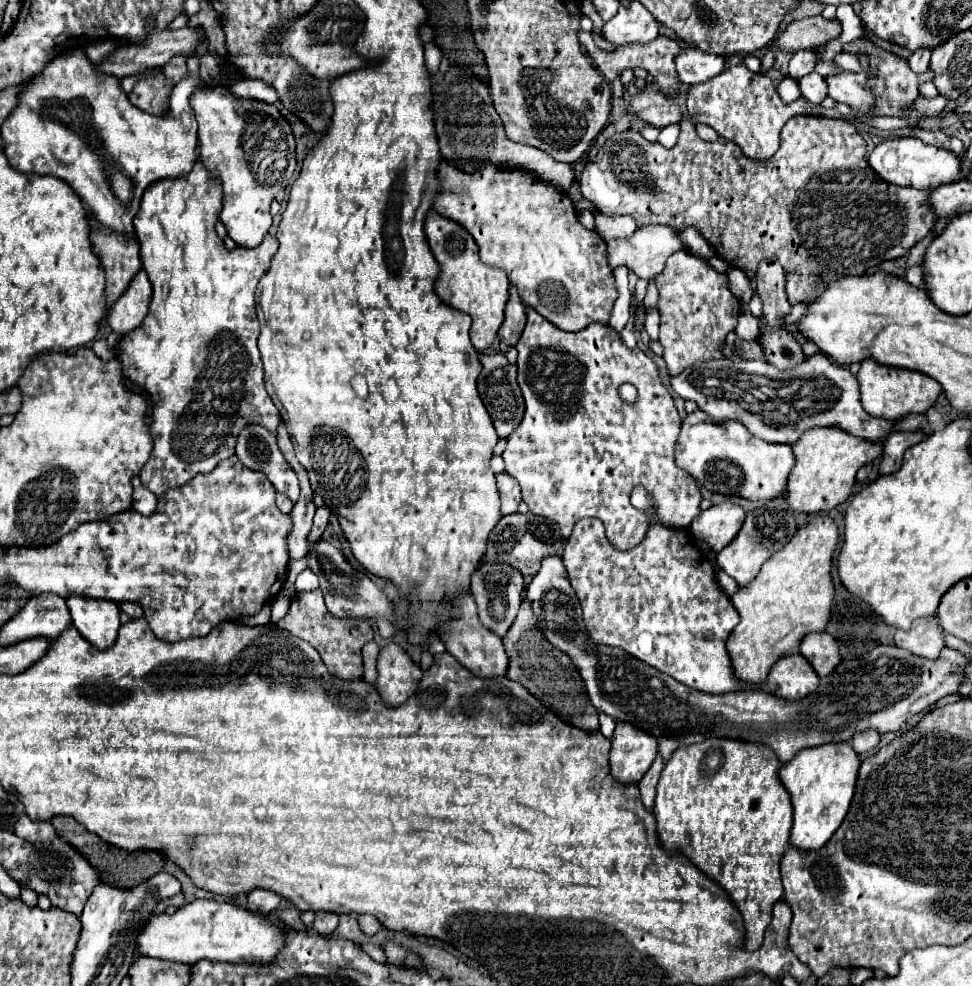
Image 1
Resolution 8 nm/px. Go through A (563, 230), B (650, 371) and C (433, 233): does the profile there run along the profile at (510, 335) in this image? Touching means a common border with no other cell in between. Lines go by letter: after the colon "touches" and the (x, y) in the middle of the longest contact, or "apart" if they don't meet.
A: touches (519, 295)
B: touches (524, 327)
C: touches (504, 310)

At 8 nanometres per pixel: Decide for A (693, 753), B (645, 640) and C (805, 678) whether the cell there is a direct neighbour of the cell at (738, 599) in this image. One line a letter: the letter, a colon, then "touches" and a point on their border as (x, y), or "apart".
A: apart
B: touches (728, 652)
C: touches (776, 661)

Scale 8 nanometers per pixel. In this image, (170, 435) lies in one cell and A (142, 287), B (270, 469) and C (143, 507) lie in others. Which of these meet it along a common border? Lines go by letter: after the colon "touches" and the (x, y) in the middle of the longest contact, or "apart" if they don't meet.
A: touches (150, 301)
B: touches (247, 427)
C: touches (149, 490)

